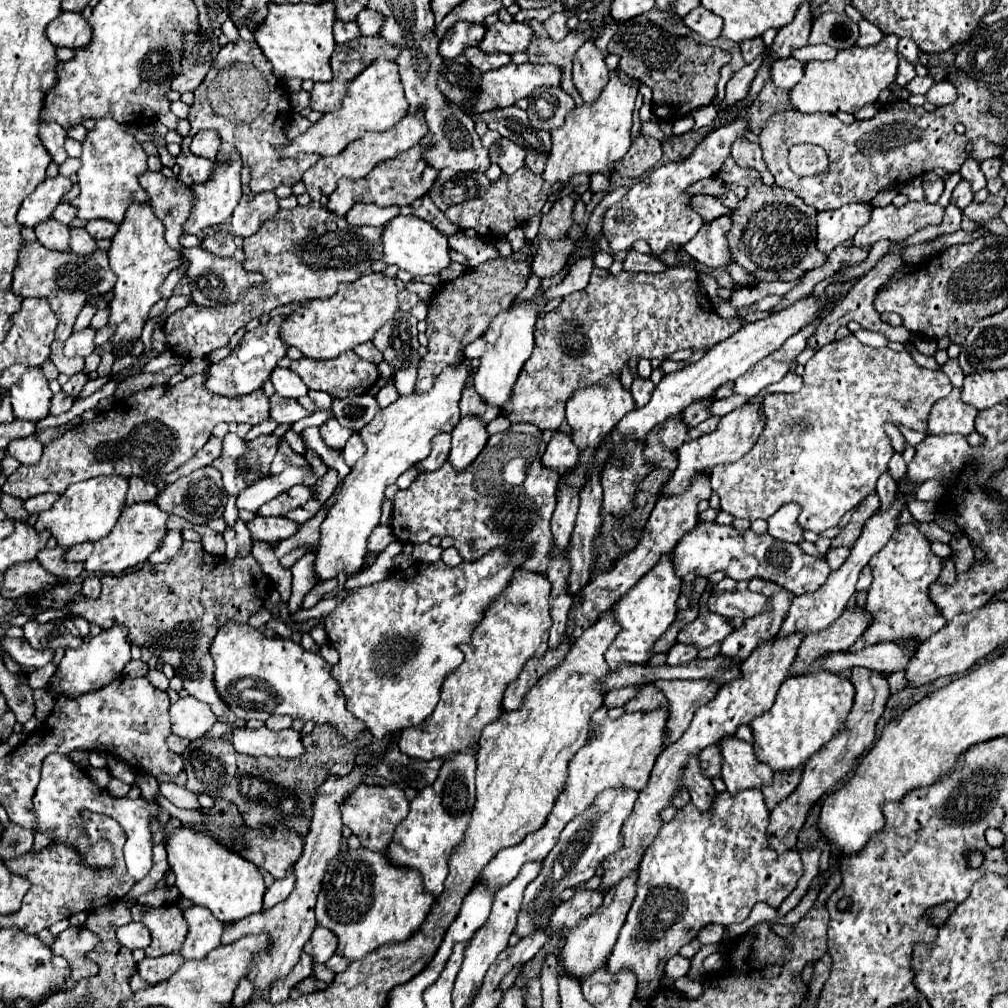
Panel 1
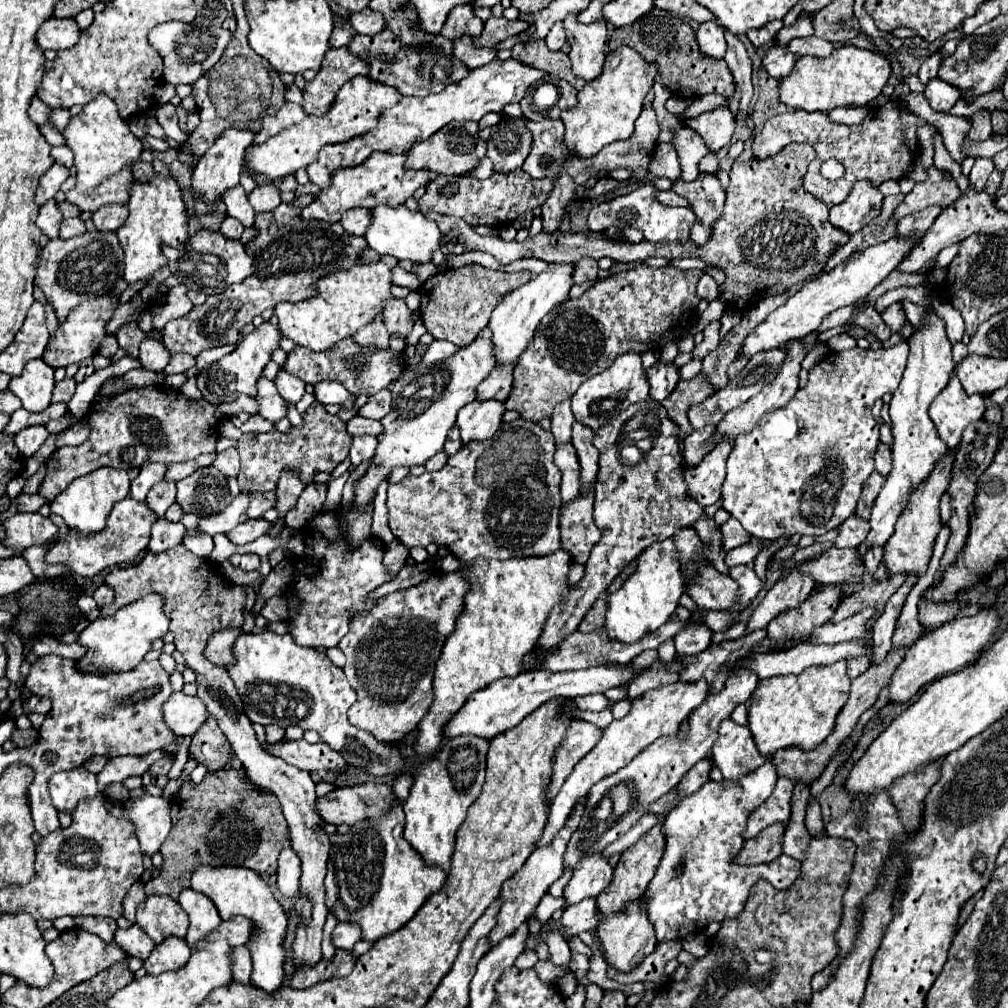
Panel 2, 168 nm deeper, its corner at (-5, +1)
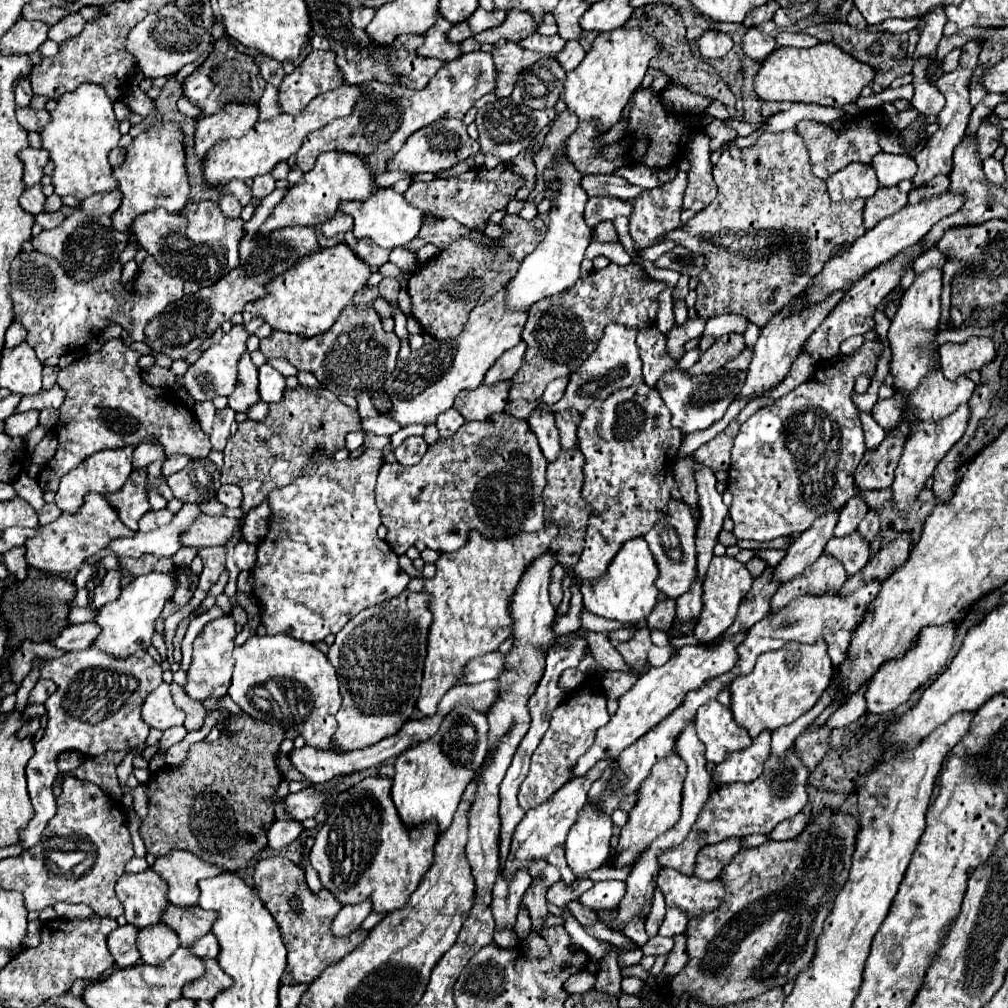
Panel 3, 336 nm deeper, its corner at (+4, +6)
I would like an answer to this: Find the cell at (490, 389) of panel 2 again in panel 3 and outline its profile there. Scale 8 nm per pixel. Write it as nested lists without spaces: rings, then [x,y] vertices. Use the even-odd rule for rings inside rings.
[[[518,343],[516,347],[508,349],[498,357],[498,361],[490,367],[490,371],[484,377],[486,385],[494,385],[496,381],[508,381],[522,365],[522,357],[526,351],[526,343]]]

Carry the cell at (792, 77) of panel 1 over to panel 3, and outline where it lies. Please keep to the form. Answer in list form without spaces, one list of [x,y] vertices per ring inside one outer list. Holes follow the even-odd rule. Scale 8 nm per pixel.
[[[758,27],[748,29],[742,41],[744,41],[744,47],[742,47],[744,53],[746,53],[750,59],[758,61],[758,63],[766,61],[766,59],[774,53],[774,49],[776,49],[774,37],[762,33]]]

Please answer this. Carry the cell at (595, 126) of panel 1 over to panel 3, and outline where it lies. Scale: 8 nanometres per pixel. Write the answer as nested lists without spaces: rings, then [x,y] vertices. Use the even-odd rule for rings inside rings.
[[[620,27],[616,31],[600,33],[592,49],[586,53],[584,61],[564,79],[562,99],[568,111],[576,113],[580,123],[594,121],[598,131],[608,131],[622,119],[622,109],[640,87],[648,63],[652,57],[658,55],[658,51],[660,47],[656,49],[656,43],[644,37],[638,29]]]

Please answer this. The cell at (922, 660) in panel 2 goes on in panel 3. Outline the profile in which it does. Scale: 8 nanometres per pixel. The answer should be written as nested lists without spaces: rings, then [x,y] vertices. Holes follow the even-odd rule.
[[[944,623],[944,625],[928,625],[920,631],[914,645],[904,653],[904,657],[886,661],[878,673],[872,677],[868,689],[866,689],[866,703],[870,713],[888,713],[896,709],[898,705],[906,703],[908,697],[924,685],[932,675],[940,673],[942,667],[948,663],[948,657],[954,647],[956,637],[956,623]]]

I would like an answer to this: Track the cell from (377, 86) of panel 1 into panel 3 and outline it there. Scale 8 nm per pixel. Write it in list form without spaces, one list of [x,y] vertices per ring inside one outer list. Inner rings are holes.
[[[340,85],[328,93],[322,93],[320,97],[316,97],[302,113],[298,115],[288,115],[282,113],[270,121],[260,121],[256,123],[250,133],[246,133],[240,139],[228,139],[220,145],[216,145],[216,149],[212,149],[202,165],[204,169],[204,179],[208,185],[218,185],[218,183],[226,183],[230,179],[254,179],[256,175],[266,175],[274,169],[274,165],[278,165],[280,161],[288,161],[288,157],[296,155],[304,137],[316,129],[322,129],[324,125],[328,125],[332,119],[338,117],[348,117],[356,105],[356,99],[360,97],[360,87],[358,85]]]

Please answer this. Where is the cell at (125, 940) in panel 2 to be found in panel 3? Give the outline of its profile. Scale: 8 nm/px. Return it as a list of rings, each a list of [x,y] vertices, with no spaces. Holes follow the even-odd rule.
[[[124,925],[108,935],[108,949],[120,967],[130,967],[140,959],[140,951],[136,947],[136,933],[138,929],[134,925]]]

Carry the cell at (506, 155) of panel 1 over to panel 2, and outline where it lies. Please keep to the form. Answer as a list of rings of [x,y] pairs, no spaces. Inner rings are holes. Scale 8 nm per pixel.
[[[501,114],[501,122],[491,126],[487,140],[487,156],[495,172],[509,172],[523,166],[533,146],[533,136],[527,130],[527,118],[509,118]]]

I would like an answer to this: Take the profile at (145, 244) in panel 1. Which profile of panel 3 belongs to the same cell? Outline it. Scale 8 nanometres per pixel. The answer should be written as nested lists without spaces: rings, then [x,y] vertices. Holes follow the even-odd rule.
[[[156,121],[148,131],[138,135],[132,145],[126,149],[126,161],[114,167],[114,177],[118,179],[118,187],[124,195],[122,205],[110,217],[114,229],[120,233],[128,233],[128,243],[136,245],[136,237],[132,237],[132,219],[140,213],[148,213],[152,209],[164,207],[168,213],[180,213],[188,199],[188,177],[184,163],[184,145],[178,123],[160,123]]]

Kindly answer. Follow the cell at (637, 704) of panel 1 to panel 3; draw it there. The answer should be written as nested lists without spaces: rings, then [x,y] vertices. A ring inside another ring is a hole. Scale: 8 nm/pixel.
[[[642,627],[642,629],[638,629],[638,633],[628,643],[618,645],[616,649],[620,651],[626,665],[632,671],[642,671],[644,667],[648,667],[648,651],[650,651],[650,647],[652,647],[650,631],[648,631],[648,627]]]

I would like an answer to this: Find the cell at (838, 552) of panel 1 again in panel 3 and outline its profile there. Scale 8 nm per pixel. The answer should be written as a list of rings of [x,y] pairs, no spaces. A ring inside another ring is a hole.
[[[854,495],[854,497],[848,501],[848,505],[840,511],[838,523],[836,523],[836,527],[834,527],[834,537],[846,537],[846,535],[854,533],[856,527],[858,527],[858,523],[864,519],[866,513],[868,513],[866,503],[864,503],[858,495]]]

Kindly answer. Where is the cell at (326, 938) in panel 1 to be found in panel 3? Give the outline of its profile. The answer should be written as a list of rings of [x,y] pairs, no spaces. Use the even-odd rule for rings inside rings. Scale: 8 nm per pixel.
[[[368,901],[360,903],[360,905],[344,905],[338,913],[338,917],[334,917],[330,931],[336,937],[346,937],[350,933],[354,933],[360,923],[372,913],[372,905]]]

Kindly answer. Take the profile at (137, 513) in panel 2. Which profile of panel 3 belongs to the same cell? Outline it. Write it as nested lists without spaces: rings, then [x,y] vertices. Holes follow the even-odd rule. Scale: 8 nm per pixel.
[[[88,493],[84,497],[84,505],[78,513],[62,513],[62,517],[46,527],[38,529],[38,535],[26,541],[26,559],[30,567],[48,571],[48,573],[66,573],[72,569],[80,569],[88,557],[96,555],[98,551],[108,547],[108,541],[114,541],[116,537],[132,535],[128,531],[120,517],[116,517],[116,511],[112,511],[112,505],[108,505],[104,495]]]

